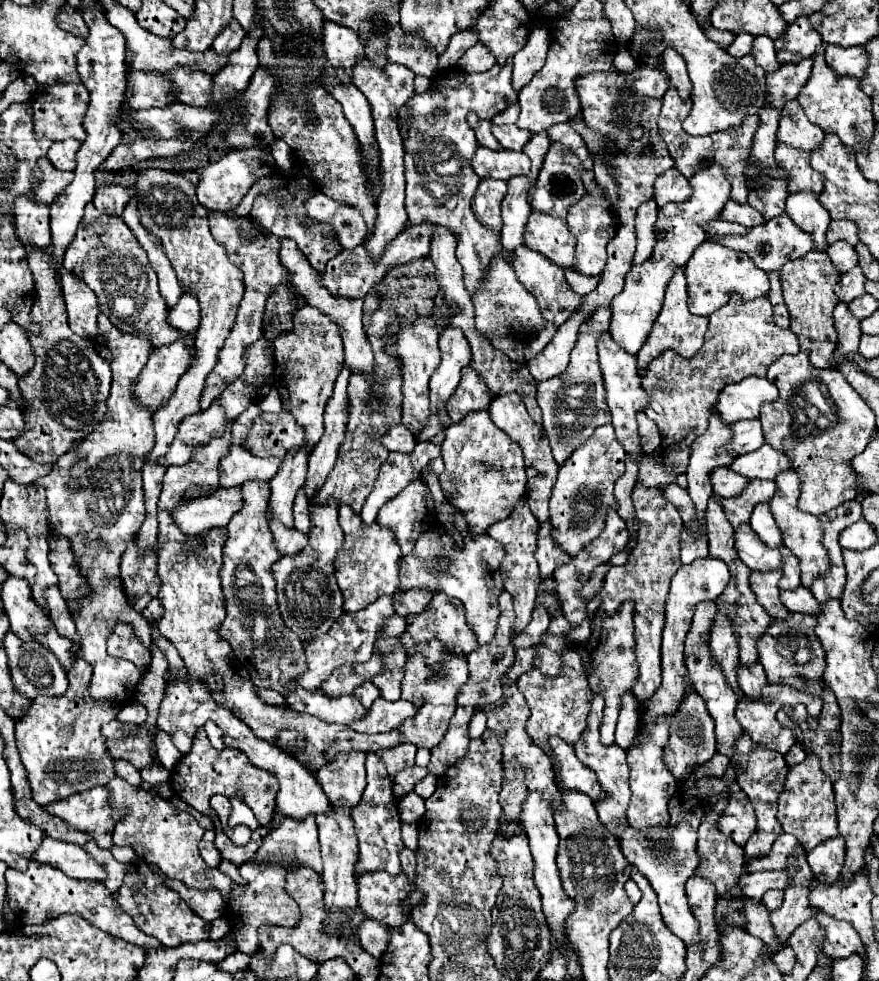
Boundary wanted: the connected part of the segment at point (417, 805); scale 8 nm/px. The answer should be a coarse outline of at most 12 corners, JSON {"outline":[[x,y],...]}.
{"outline":[[415,792],[399,800],[399,816],[415,824],[425,814],[425,802]]}

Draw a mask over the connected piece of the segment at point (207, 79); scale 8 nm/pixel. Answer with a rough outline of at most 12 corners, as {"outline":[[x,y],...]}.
{"outline":[[175,68],[165,74],[177,84],[177,98],[209,106],[213,76]]}

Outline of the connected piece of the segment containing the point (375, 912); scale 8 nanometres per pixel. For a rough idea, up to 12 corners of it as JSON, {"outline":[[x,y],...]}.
{"outline":[[405,872],[357,878],[359,906],[391,928],[411,920]]}

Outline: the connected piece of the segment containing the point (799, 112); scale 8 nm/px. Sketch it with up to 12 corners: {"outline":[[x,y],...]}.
{"outline":[[795,100],[783,106],[777,142],[811,152],[825,132]]}

